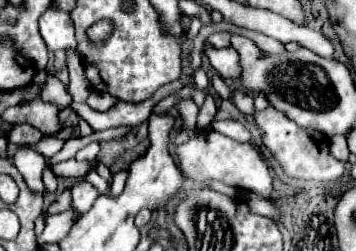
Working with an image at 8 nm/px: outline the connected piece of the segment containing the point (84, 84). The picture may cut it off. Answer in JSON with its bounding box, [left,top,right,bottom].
[68,50,92,102]

